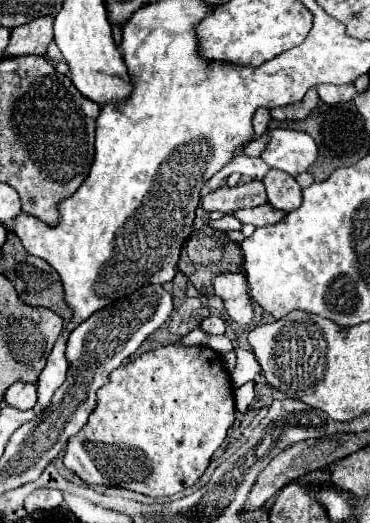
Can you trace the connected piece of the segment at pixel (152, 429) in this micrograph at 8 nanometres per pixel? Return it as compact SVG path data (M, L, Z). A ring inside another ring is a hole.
M170 344L170 346L164 346L164 348L156 348L156 350L140 354L136 360L132 360L126 366L122 366L122 368L112 372L110 382L98 390L98 404L96 404L94 412L90 414L86 426L68 440L66 454L64 454L64 466L70 468L86 484L118 486L118 488L134 490L134 492L140 492L140 494L146 494L146 496L154 496L154 498L156 496L172 496L172 494L178 494L178 492L190 488L190 486L194 486L198 482L198 478L204 474L212 454L220 448L220 444L226 438L228 428L234 422L234 412L236 410L234 410L234 398L232 398L232 384L230 384L228 372L222 366L222 360L216 356L214 350L202 348L202 346L176 346L176 344Z

